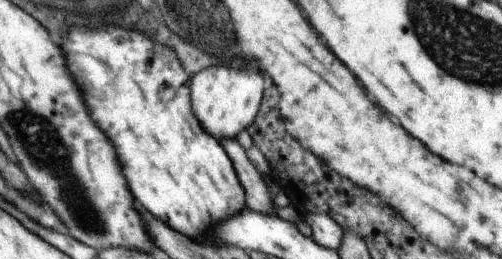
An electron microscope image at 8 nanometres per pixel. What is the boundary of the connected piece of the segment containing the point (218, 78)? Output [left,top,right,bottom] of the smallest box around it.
[191,67,265,141]

